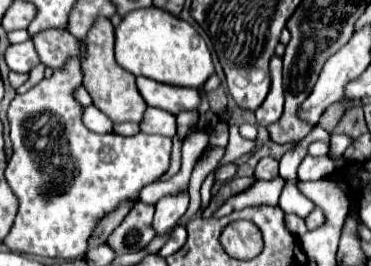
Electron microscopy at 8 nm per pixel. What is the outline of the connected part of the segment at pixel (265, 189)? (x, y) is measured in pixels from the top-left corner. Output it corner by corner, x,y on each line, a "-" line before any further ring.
275,178
275,180
271,180
271,182
259,180
259,182
257,182
255,186
251,186
247,192
241,192
239,196
229,198
229,200
215,212
215,216
217,216
217,218
227,216
227,214
231,214
233,210
241,210
241,208
245,208
245,206
277,206
281,190
283,190
283,180
279,180
279,178

